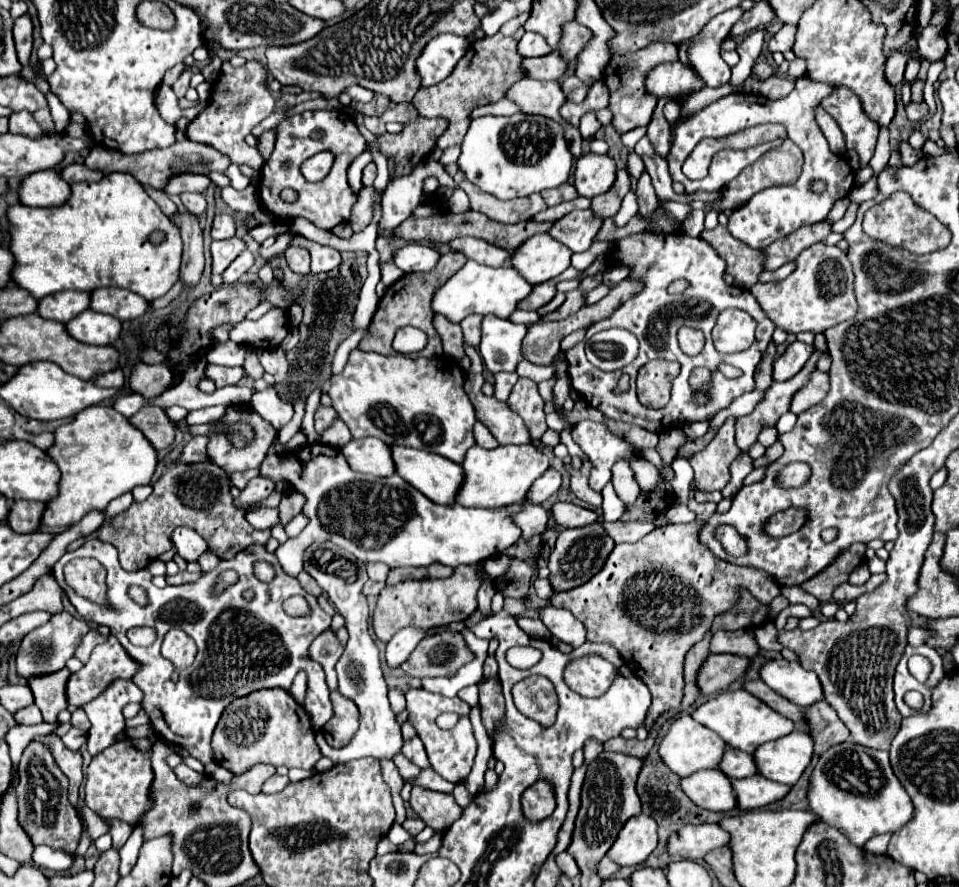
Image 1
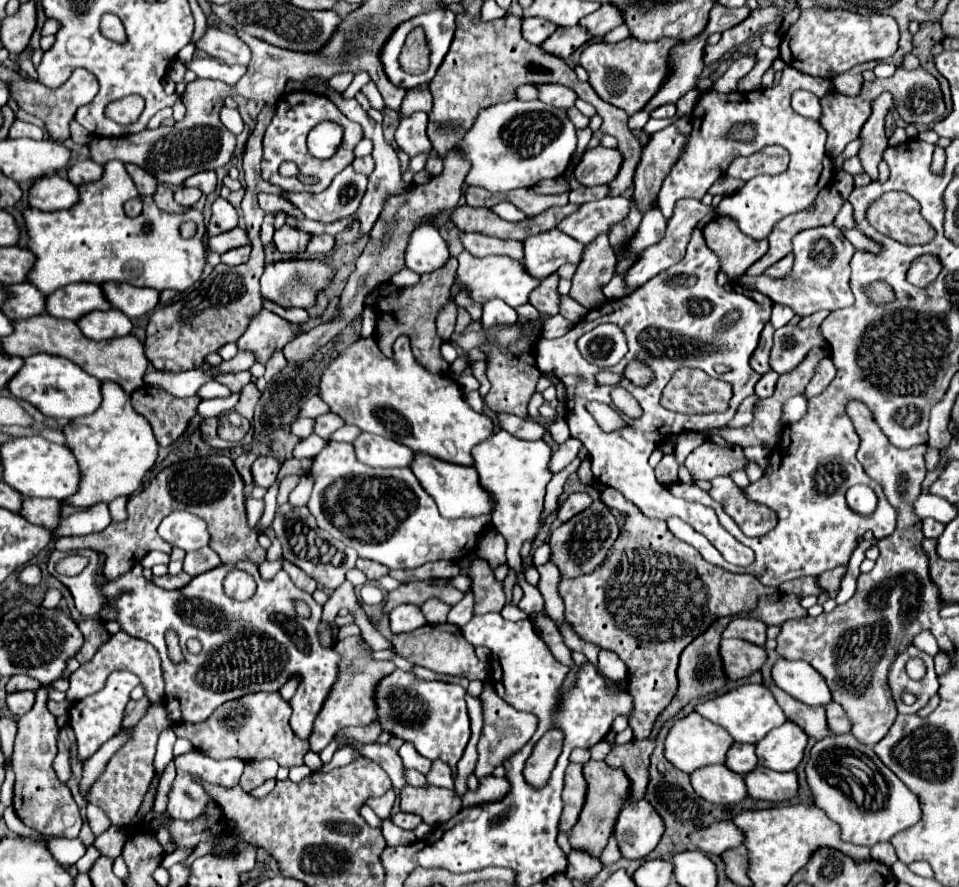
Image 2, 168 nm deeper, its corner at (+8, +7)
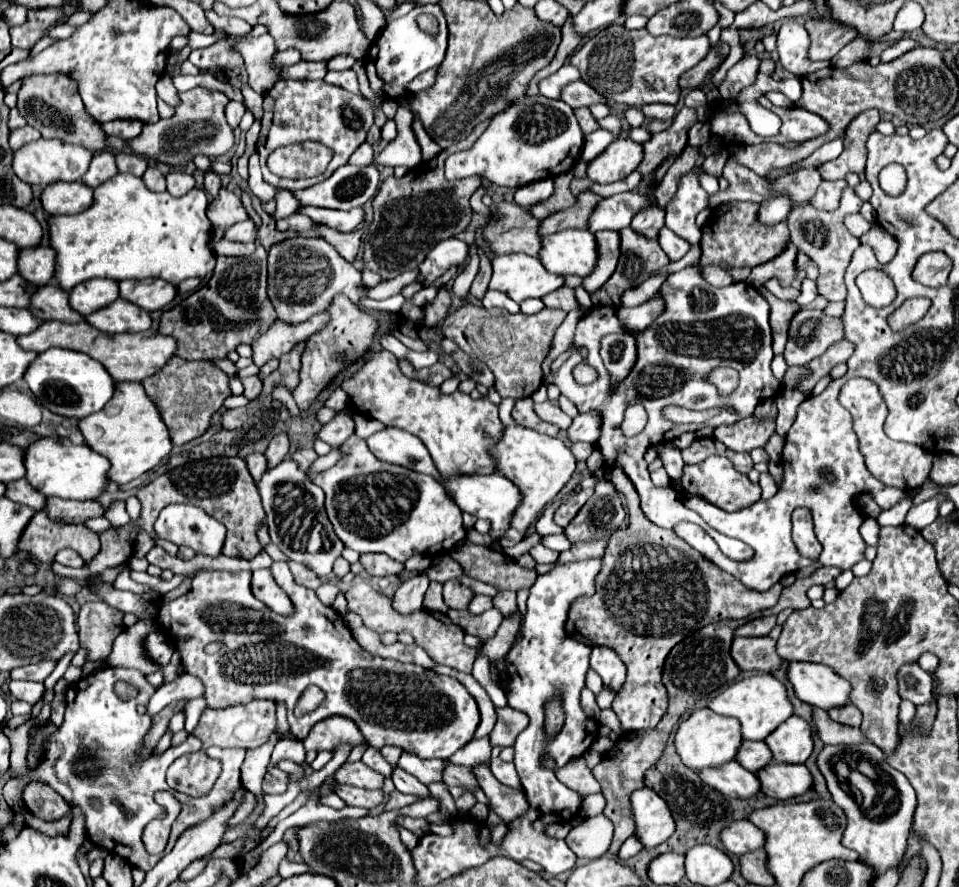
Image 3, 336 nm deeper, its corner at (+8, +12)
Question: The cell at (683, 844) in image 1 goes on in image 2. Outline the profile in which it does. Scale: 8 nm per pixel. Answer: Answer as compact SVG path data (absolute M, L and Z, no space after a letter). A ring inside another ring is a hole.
M718 821L710 827L696 829L688 835L688 839L694 847L698 847L704 853L712 853L712 855L720 855L726 849L742 845L744 841L742 831L732 821Z

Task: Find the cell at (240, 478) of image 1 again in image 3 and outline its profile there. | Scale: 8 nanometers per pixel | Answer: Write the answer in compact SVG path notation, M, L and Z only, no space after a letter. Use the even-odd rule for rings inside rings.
M250 454L246 458L246 464L248 464L248 470L252 474L252 478L258 482L260 476L268 470L268 462L266 462L266 456L264 454Z

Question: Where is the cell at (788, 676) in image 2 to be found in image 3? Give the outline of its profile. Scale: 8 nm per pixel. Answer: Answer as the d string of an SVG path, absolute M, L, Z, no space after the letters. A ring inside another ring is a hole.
M792 662L788 666L788 678L796 696L814 708L830 710L850 702L850 682L826 664Z

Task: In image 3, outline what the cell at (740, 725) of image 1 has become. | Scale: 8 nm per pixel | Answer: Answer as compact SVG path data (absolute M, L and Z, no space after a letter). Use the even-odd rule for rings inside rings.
M756 674L744 680L736 680L722 694L710 700L708 708L722 716L734 716L742 724L742 736L746 740L764 740L770 732L774 732L784 720L792 716L792 704L788 700L786 688L772 674Z

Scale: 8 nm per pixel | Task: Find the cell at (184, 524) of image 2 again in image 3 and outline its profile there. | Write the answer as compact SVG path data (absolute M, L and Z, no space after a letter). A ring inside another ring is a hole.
M168 504L166 508L162 508L158 520L154 522L154 532L162 540L170 540L178 546L190 546L196 554L206 554L210 558L220 556L226 538L226 526L192 504Z

